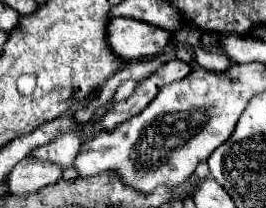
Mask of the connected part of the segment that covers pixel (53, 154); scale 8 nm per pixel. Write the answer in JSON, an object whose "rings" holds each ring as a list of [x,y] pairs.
{"rings":[[[79,130],[75,132],[61,132],[55,140],[51,140],[49,144],[43,144],[39,148],[35,148],[31,154],[35,158],[41,158],[41,160],[49,160],[49,162],[55,162],[55,164],[61,164],[61,166],[71,166],[77,152],[81,150],[81,140],[83,134],[79,134]]]}

